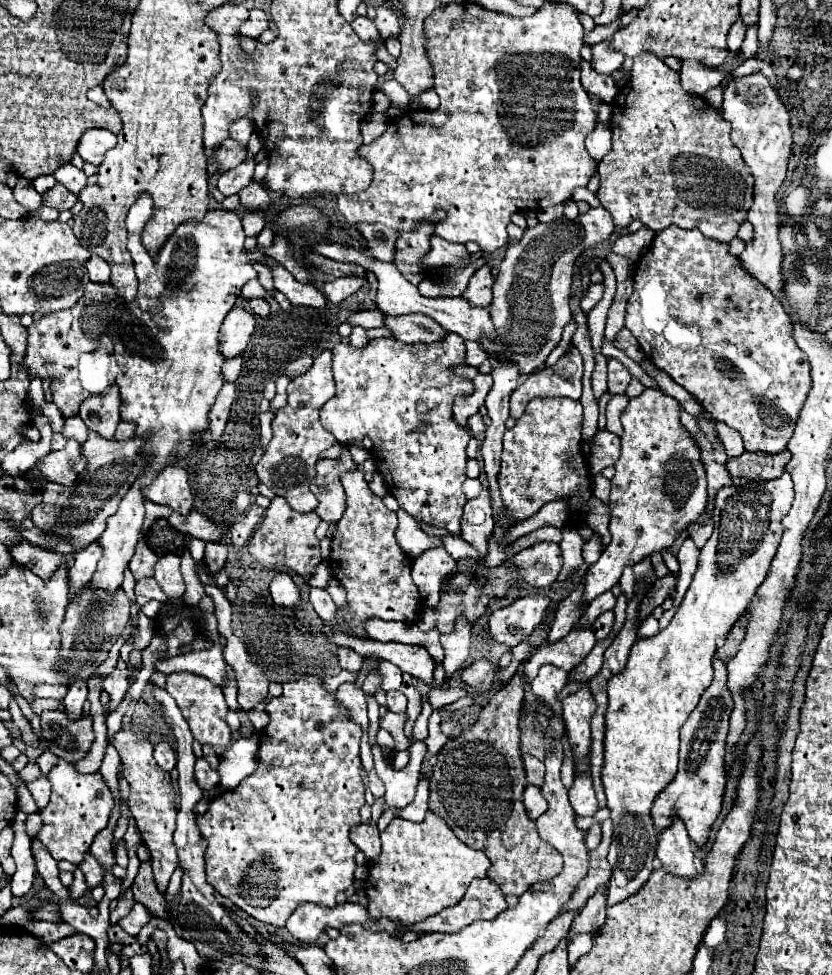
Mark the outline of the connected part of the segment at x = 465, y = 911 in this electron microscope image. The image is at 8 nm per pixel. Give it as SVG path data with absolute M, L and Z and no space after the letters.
M476 879L470 883L462 901L454 907L444 909L442 913L410 927L410 931L426 931L426 933L458 933L466 925L478 919L496 919L502 911L506 911L506 899L500 887L490 879Z

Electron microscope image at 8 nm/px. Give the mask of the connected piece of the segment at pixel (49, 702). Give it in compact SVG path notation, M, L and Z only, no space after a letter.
M50 698L36 699L30 704L30 707L32 711L38 716L40 716L44 710L64 711L63 701L58 701L56 699Z

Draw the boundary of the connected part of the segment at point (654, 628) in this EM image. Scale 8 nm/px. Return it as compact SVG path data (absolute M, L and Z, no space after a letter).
M648 617L642 625L640 625L640 631L638 635L640 637L654 637L658 633L658 621L654 617Z

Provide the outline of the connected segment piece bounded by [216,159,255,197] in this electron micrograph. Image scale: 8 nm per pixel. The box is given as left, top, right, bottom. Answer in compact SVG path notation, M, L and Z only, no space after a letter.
M249 160L241 163L227 173L222 174L218 178L218 191L224 197L238 194L244 187L248 186L255 169L255 160Z

